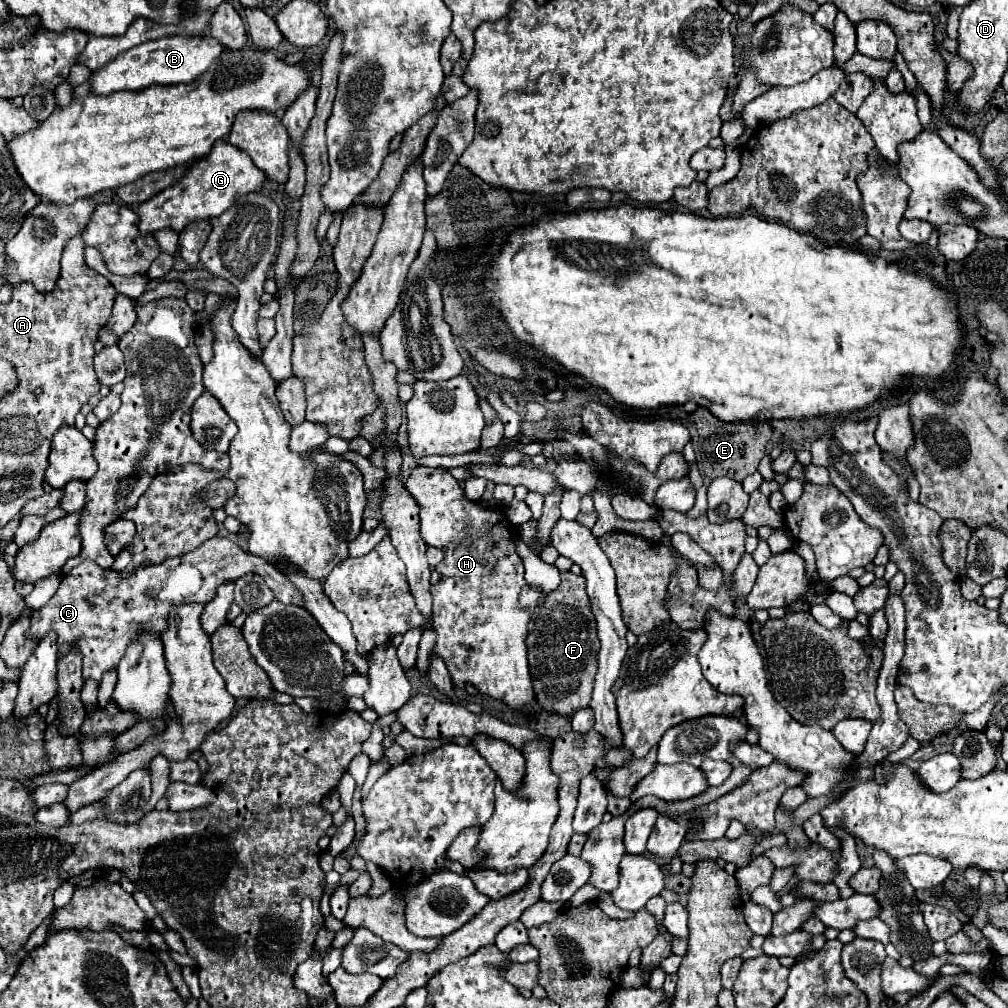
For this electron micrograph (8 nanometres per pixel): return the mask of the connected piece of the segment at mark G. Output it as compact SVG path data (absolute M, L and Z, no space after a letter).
M219 140L211 148L209 156L197 160L177 184L173 184L171 188L165 188L151 200L137 206L139 232L141 236L149 236L149 234L153 236L163 228L181 232L187 224L195 220L217 218L235 202L235 198L247 192L255 192L257 188L261 188L263 182L265 182L265 174L253 166L251 158L245 152L237 150L227 140Z

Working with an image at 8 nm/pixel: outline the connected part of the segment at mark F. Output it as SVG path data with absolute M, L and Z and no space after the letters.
M561 572L561 584L543 598L537 620L529 628L527 650L535 698L543 710L573 716L577 710L589 706L597 674L599 638L583 576Z

